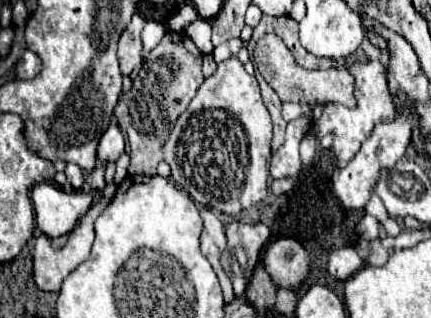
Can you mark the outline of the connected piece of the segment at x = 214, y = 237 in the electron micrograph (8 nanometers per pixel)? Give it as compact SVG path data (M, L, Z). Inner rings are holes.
M202 210L200 214L202 214L202 220L204 220L204 230L202 230L202 236L200 236L200 250L208 258L208 262L212 264L214 272L218 274L218 280L220 280L220 286L222 286L222 292L224 292L224 300L232 302L232 298L234 298L232 284L230 284L228 276L224 274L222 264L220 264L220 256L226 250L224 226L212 210Z

